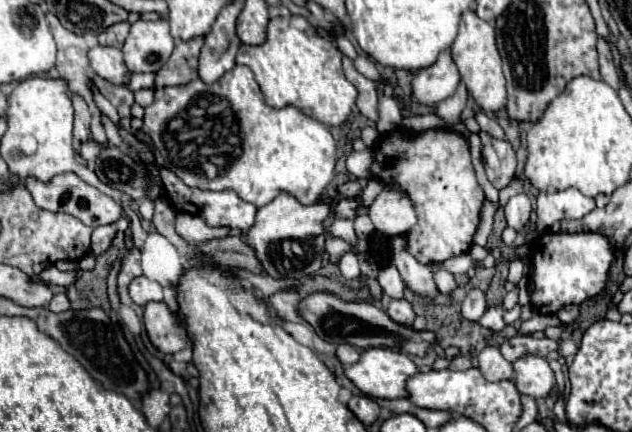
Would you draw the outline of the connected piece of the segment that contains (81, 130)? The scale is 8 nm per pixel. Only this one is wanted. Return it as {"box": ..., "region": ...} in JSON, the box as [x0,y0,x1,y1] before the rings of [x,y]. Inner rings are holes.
{"box":[72,94,90,142],"region":[[[72,94],[72,106],[74,106],[74,138],[80,140],[80,142],[86,142],[90,138],[90,112],[88,112],[88,106],[76,94]]]}

